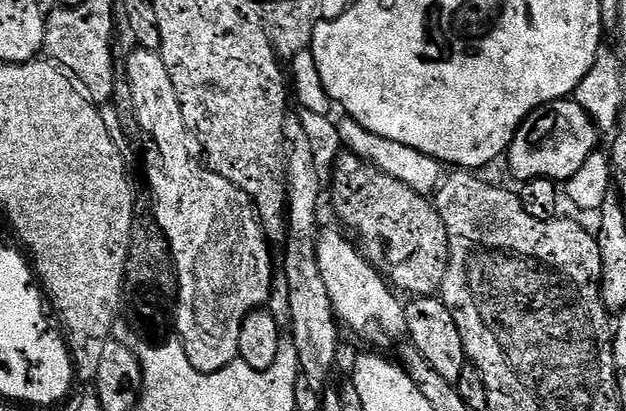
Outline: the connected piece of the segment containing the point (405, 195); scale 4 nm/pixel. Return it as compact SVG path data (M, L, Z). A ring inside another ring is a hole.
M341 154L337 157L332 170L330 183L332 208L336 211L337 218L345 224L343 227L353 237L357 236L355 239L362 245L364 255L371 264L378 265L381 276L397 293L409 292L409 297L412 298L432 298L439 293L446 274L448 235L433 201L427 195L417 191L415 187L407 188L406 185L399 184L395 178L397 178L395 175L385 174L379 167L373 166L359 155Z

